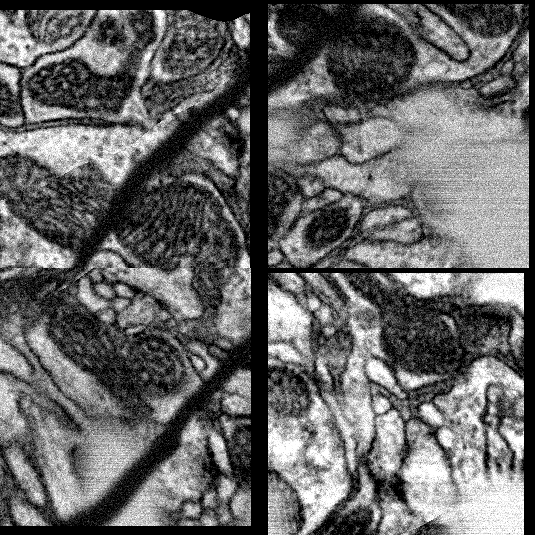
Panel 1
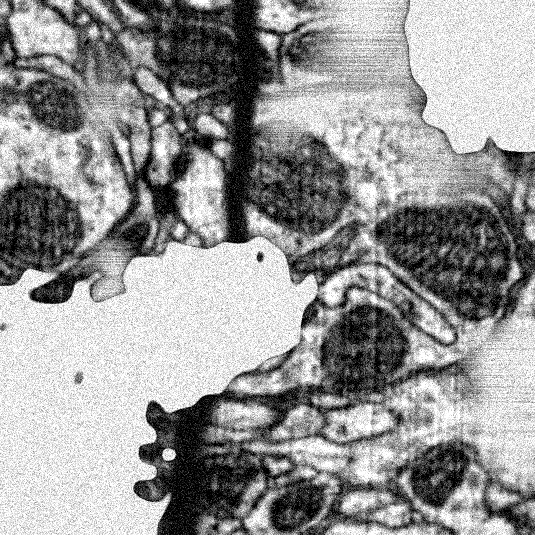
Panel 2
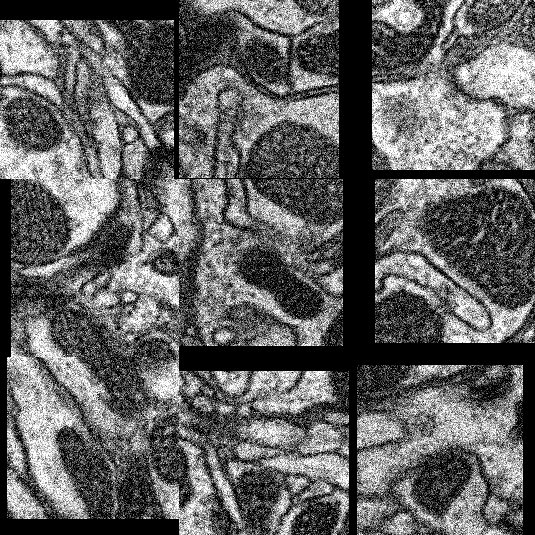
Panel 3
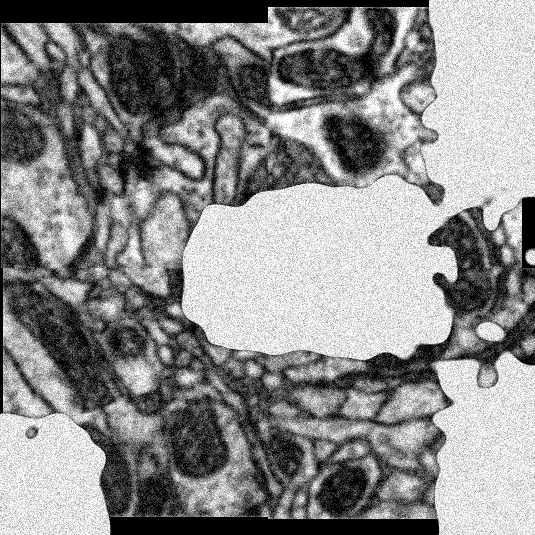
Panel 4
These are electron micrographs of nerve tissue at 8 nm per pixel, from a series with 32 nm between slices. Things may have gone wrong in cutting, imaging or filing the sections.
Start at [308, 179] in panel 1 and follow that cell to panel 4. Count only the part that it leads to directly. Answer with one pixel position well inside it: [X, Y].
[324, 450]

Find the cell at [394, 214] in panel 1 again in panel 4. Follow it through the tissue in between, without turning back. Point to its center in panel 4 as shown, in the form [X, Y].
[400, 487]

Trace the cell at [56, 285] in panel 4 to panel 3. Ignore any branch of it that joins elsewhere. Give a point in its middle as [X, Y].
[103, 299]

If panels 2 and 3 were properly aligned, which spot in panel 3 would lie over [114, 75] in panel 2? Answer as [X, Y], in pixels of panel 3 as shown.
[91, 92]

